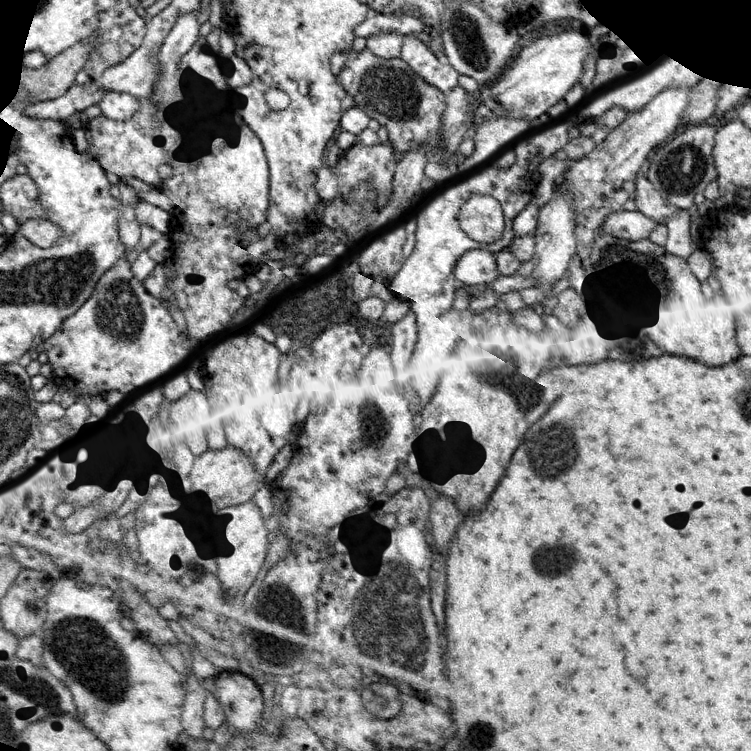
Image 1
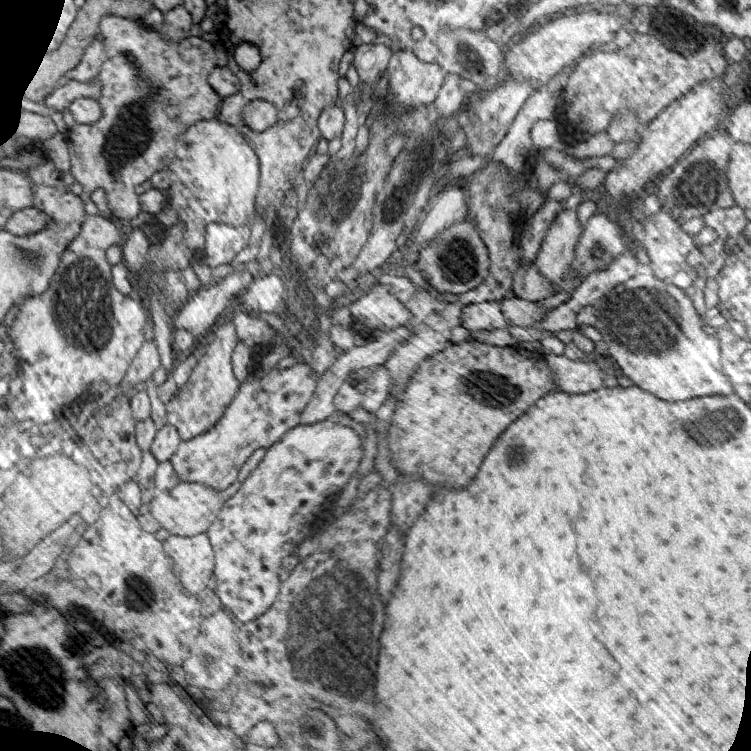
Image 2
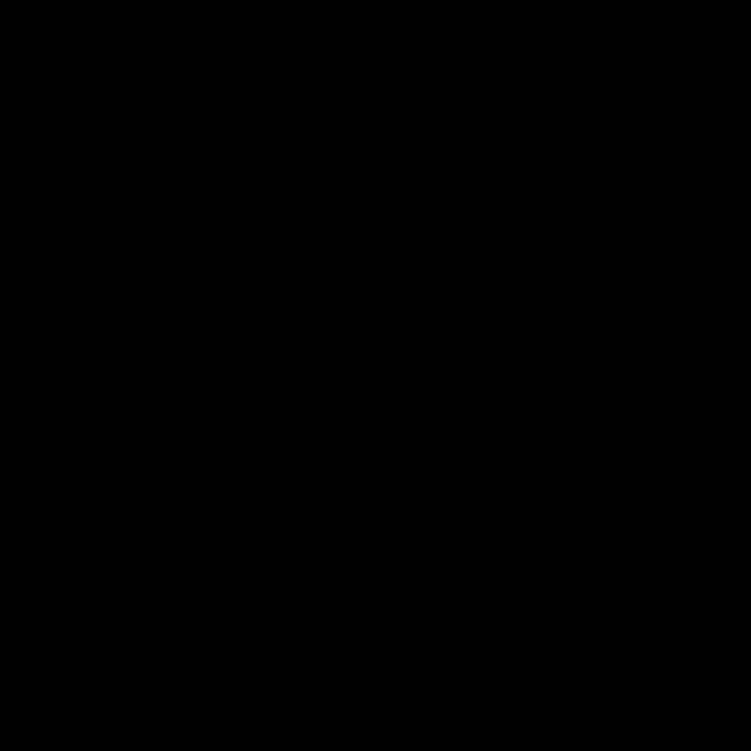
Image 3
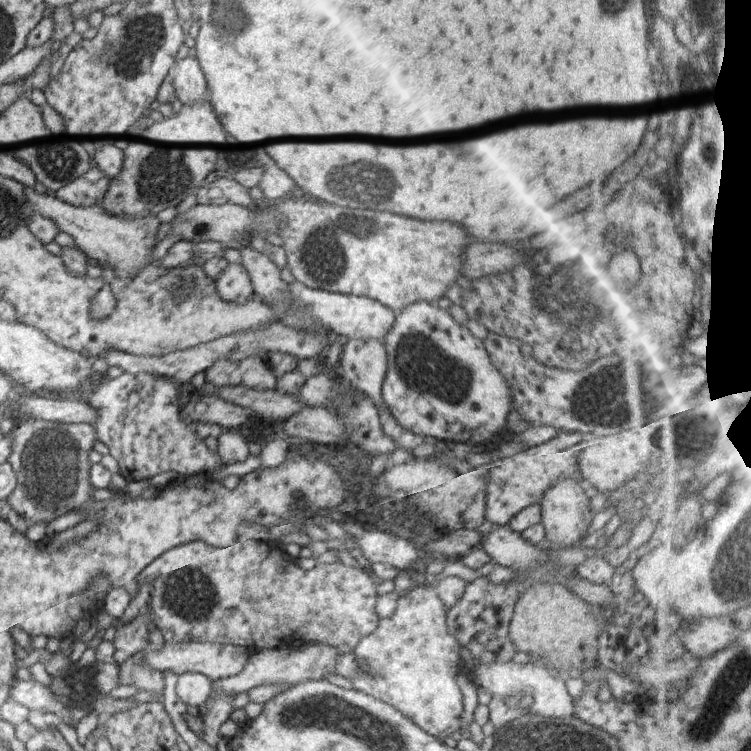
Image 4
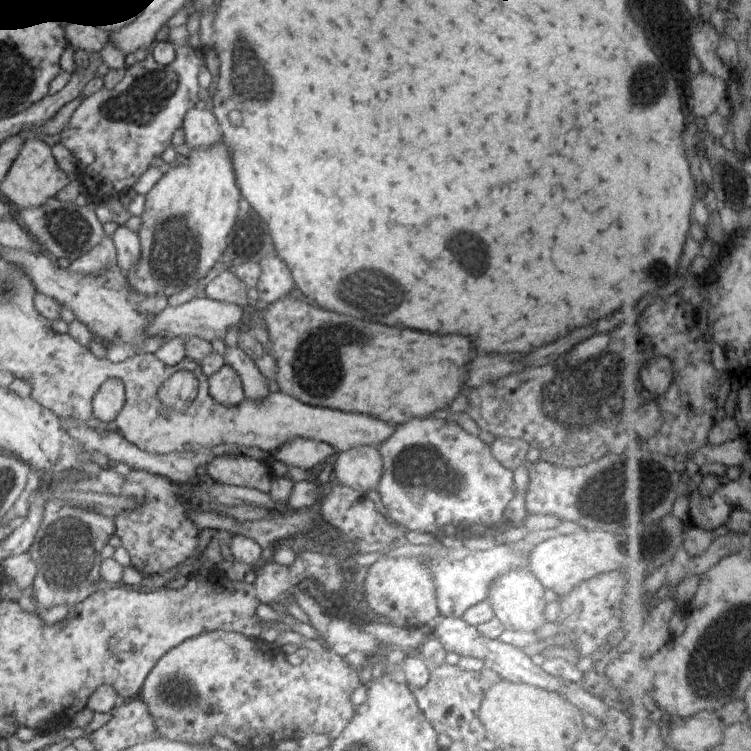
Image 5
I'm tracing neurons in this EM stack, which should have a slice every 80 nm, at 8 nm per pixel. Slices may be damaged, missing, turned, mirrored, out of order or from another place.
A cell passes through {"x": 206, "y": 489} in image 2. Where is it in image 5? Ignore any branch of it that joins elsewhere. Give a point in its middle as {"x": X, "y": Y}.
{"x": 517, "y": 598}

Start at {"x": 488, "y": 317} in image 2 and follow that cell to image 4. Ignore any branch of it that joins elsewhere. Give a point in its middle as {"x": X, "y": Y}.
{"x": 233, "y": 283}

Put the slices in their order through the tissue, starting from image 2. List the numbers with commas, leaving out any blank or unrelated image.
2, 1, 5, 4

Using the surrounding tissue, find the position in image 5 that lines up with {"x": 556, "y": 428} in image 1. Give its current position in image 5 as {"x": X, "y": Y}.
{"x": 349, "y": 299}

